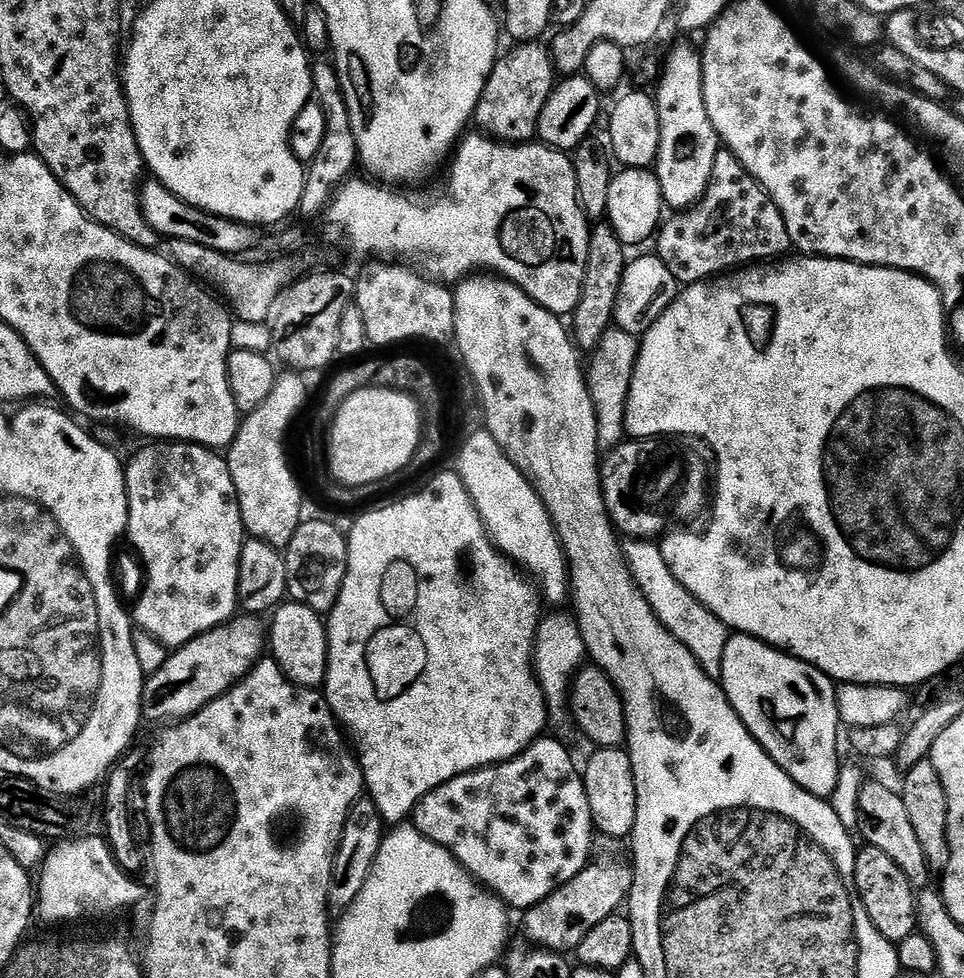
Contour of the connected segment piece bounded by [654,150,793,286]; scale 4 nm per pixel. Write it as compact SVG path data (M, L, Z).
M721 150L714 158L714 170L710 174L710 182L702 199L691 208L677 211L670 216L658 229L654 252L665 263L666 270L670 270L674 278L684 286L698 284L701 280L715 278L741 266L772 262L777 258L787 257L793 251L792 239L778 206L774 206L770 194L766 194L764 187L744 169L738 158L734 158L734 154L727 150Z

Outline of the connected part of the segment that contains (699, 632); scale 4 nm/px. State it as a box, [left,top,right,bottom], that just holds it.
[626,543,730,678]

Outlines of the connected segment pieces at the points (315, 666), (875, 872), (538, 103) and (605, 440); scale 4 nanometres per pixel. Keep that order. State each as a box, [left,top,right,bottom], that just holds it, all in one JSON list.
[[270,602,328,689],[856,847,918,942],[474,42,554,146],[586,326,640,450]]

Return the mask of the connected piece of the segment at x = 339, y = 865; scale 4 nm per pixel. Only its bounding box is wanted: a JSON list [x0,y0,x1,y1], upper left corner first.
[328,795,386,915]

